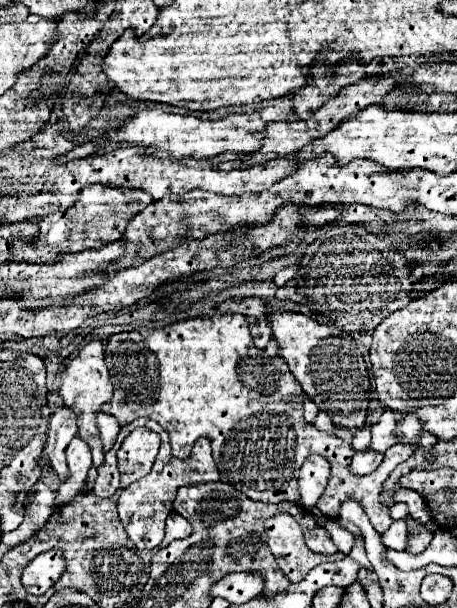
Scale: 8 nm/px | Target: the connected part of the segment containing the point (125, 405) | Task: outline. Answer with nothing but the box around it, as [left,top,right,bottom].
[102,315,416,533]

